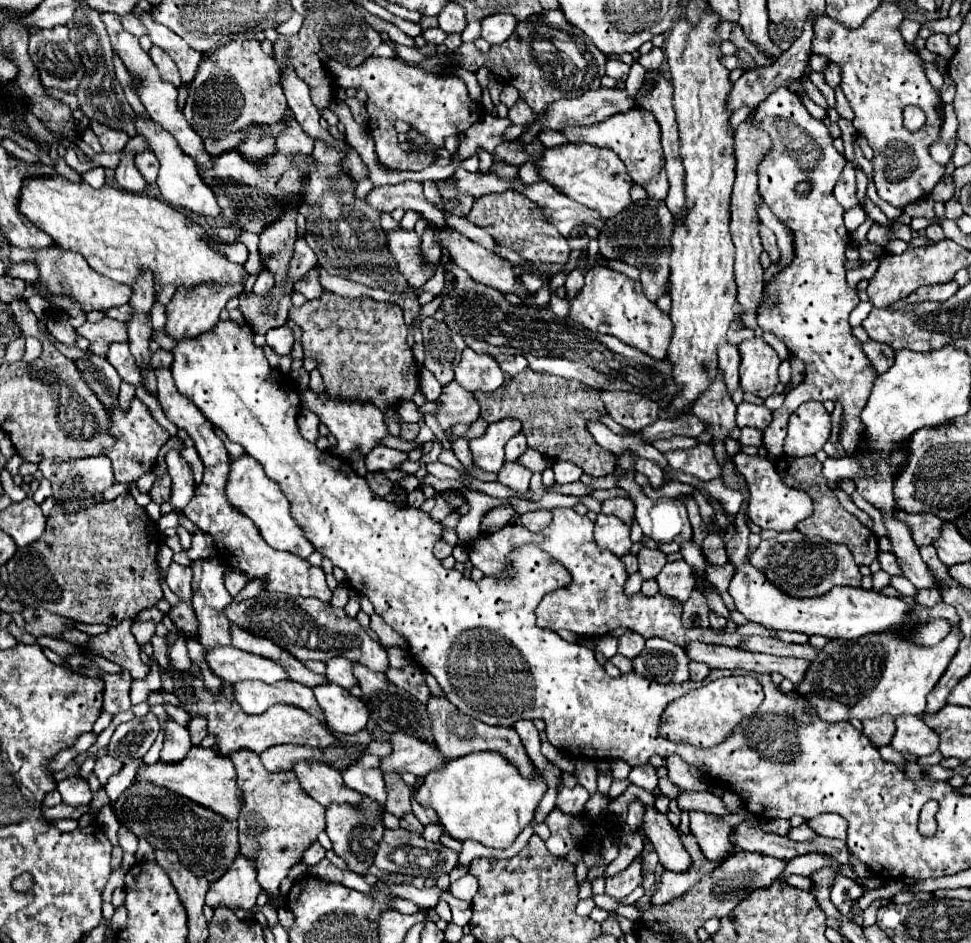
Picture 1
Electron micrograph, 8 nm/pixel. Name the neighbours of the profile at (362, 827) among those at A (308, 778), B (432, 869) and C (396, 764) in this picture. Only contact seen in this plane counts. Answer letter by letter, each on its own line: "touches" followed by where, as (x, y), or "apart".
A: touches (343, 804)
B: touches (378, 846)
C: apart

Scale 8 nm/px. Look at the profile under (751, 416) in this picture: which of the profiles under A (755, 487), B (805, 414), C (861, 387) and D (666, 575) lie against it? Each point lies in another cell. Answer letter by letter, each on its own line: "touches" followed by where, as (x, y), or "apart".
A: apart
B: apart
C: touches (770, 422)
D: apart

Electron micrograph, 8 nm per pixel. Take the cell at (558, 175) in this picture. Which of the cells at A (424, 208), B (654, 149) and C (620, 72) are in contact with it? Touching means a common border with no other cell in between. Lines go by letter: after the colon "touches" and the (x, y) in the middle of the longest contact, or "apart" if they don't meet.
A: apart
B: touches (614, 153)
C: apart

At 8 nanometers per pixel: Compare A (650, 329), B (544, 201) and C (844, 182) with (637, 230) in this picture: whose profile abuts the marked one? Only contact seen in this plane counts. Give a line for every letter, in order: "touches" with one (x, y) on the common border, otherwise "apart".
A: touches (646, 295)
B: touches (602, 226)
C: apart

